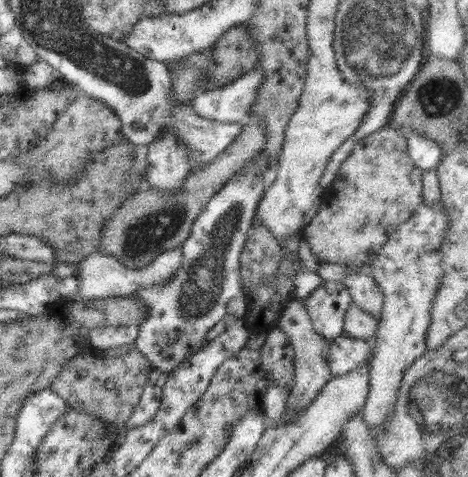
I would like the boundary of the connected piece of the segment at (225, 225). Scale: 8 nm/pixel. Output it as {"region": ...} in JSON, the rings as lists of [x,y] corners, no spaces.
{"region":[[[263,155],[248,160],[238,172],[239,179],[227,182],[198,215],[190,236],[183,242],[179,271],[163,284],[153,284],[148,289],[138,286],[128,297],[149,306],[149,317],[139,324],[133,345],[152,363],[154,370],[168,375],[206,346],[205,334],[225,318],[230,302],[245,292],[239,258],[264,192],[262,175],[267,169]]]}

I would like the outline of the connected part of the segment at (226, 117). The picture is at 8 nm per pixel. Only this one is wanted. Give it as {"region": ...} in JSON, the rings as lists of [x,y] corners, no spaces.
{"region":[[[256,65],[252,71],[236,76],[236,81],[228,85],[195,95],[191,102],[193,111],[208,120],[245,125],[264,80],[264,71]]]}

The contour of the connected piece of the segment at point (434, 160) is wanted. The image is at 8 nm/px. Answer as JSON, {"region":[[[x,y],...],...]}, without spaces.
{"region":[[[400,125],[392,127],[404,135],[406,143],[408,143],[409,156],[414,165],[422,170],[435,171],[442,160],[442,152],[436,142],[423,137],[410,127]]]}

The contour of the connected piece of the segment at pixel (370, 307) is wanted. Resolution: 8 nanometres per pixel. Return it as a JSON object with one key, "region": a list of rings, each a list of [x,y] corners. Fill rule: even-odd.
{"region":[[[352,271],[344,276],[342,281],[353,303],[378,319],[381,315],[384,296],[374,277]]]}

